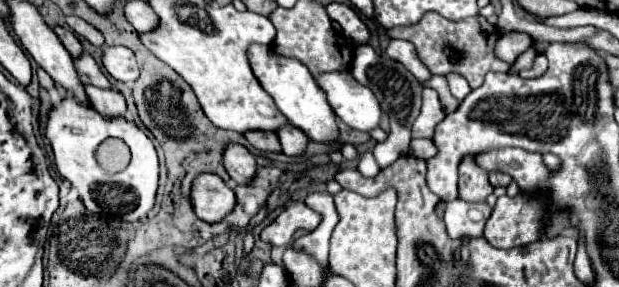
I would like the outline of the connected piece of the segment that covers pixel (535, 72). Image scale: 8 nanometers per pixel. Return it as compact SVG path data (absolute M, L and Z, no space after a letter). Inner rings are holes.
M537 56L533 66L529 70L521 70L519 76L521 78L539 78L539 76L545 74L545 70L547 70L547 58L545 56Z

